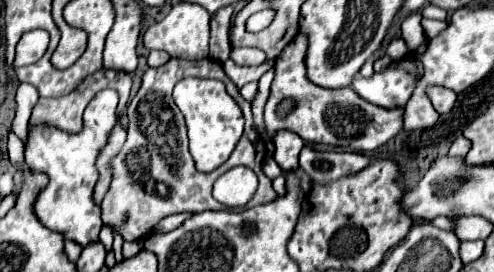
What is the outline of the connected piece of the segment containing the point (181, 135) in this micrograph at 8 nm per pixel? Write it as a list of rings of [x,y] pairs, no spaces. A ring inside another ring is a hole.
[[[170,59],[158,68],[149,67],[142,79],[140,91],[128,105],[128,117],[130,117],[130,135],[128,135],[124,147],[120,149],[120,153],[112,161],[112,169],[114,169],[112,183],[100,205],[102,223],[112,227],[112,231],[120,233],[124,241],[140,241],[140,239],[152,235],[154,225],[160,219],[174,215],[174,213],[182,213],[182,211],[200,213],[200,211],[208,211],[208,209],[210,211],[226,209],[222,203],[218,203],[212,197],[212,185],[222,173],[226,173],[228,169],[232,169],[236,165],[246,165],[246,167],[254,169],[254,173],[258,175],[258,181],[260,181],[248,207],[270,203],[278,197],[276,191],[272,189],[270,179],[262,171],[264,141],[260,139],[260,135],[254,129],[250,103],[240,95],[236,85],[224,73],[222,63],[216,63],[212,59],[204,59],[204,61]],[[172,73],[196,73],[196,77],[202,77],[202,79],[220,79],[226,85],[230,97],[238,103],[238,107],[244,113],[246,131],[244,131],[240,143],[236,145],[236,151],[230,155],[230,159],[224,165],[220,165],[220,169],[214,169],[212,173],[200,173],[194,167],[194,159],[192,159],[192,155],[188,151],[188,143],[186,143],[184,117],[172,99],[172,89],[176,85],[176,79],[180,79],[180,77],[176,77]]]

